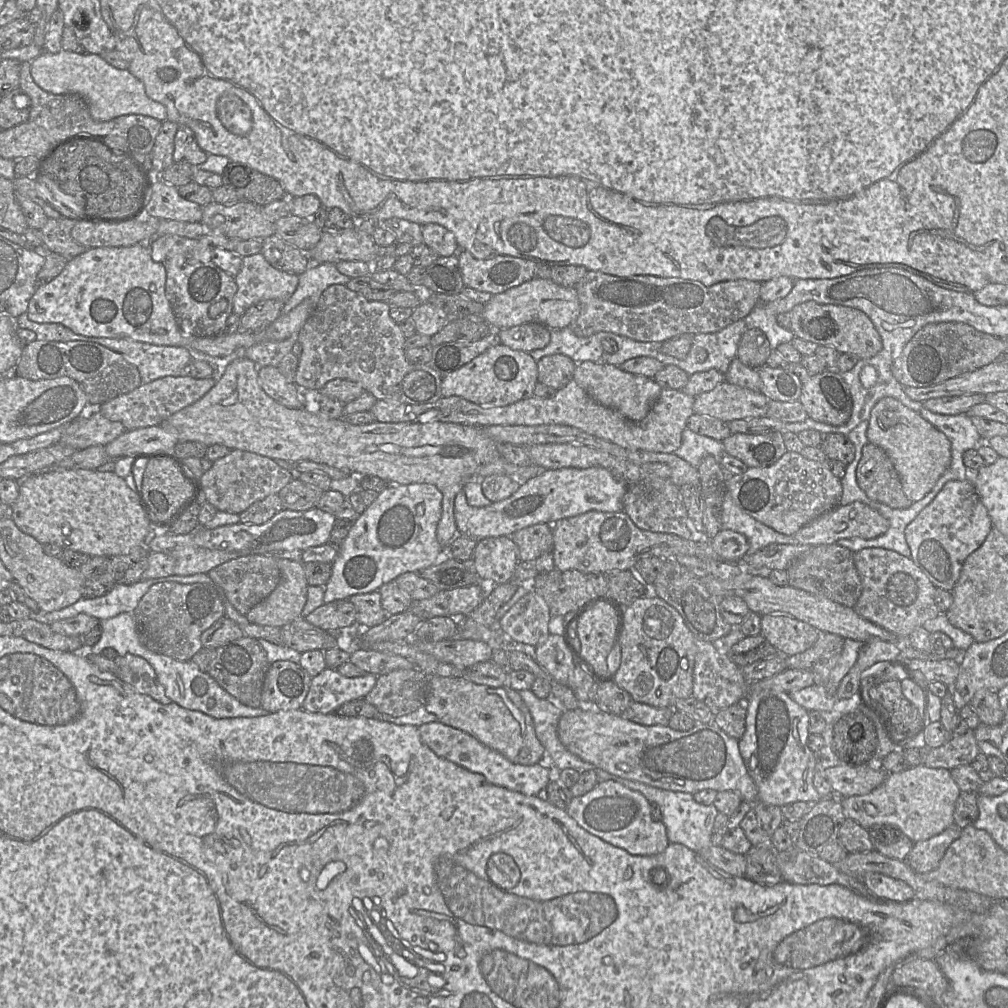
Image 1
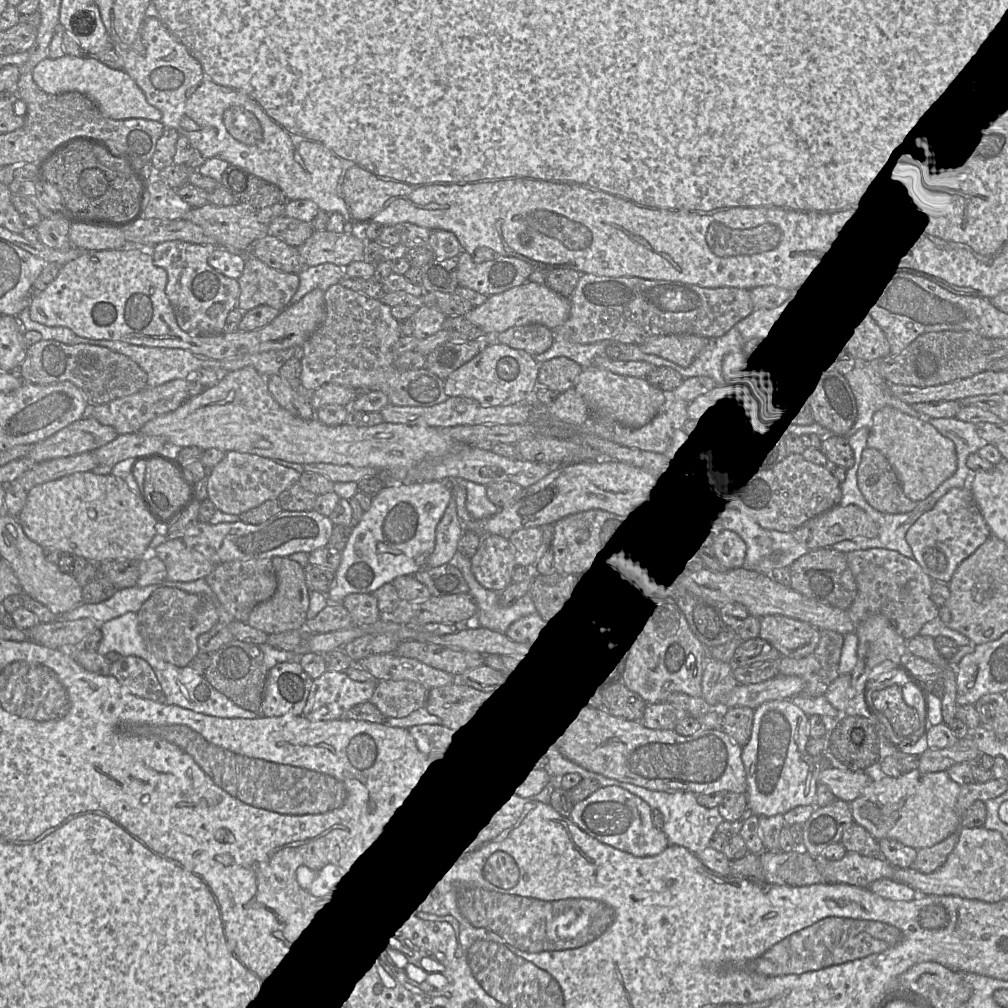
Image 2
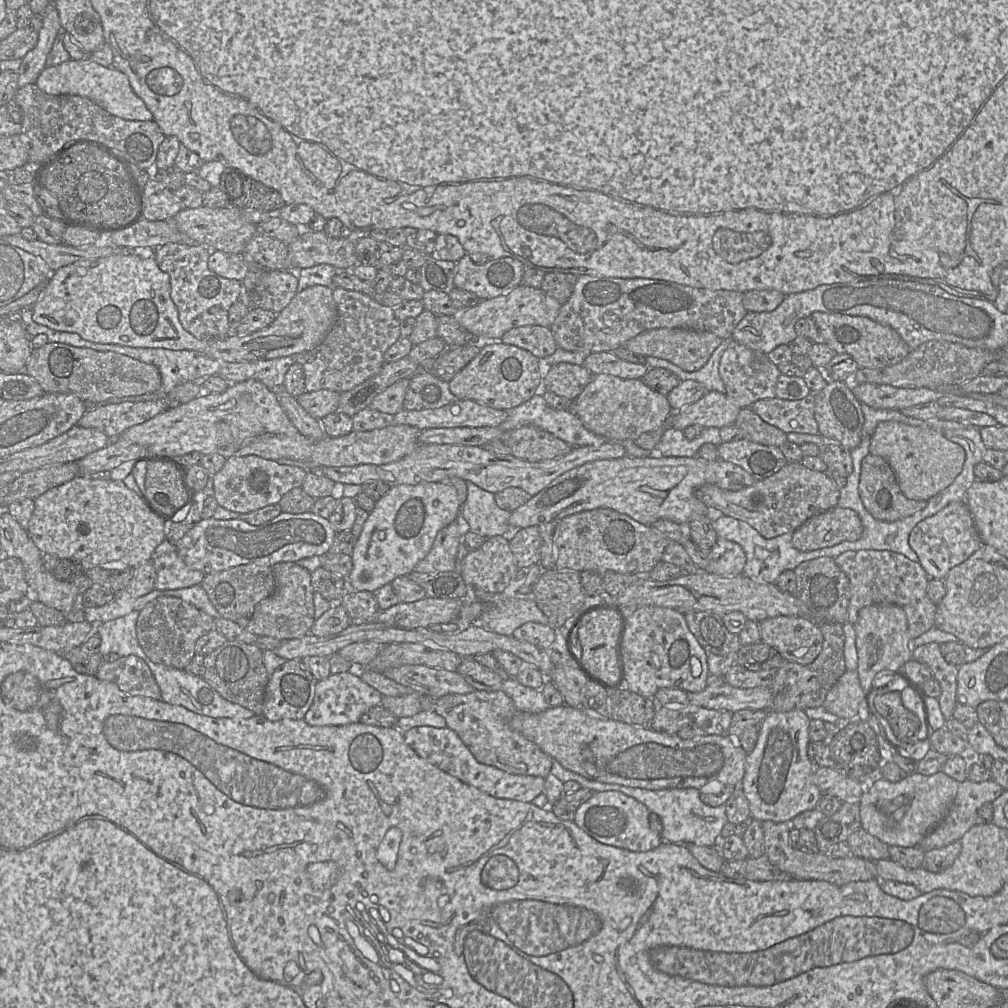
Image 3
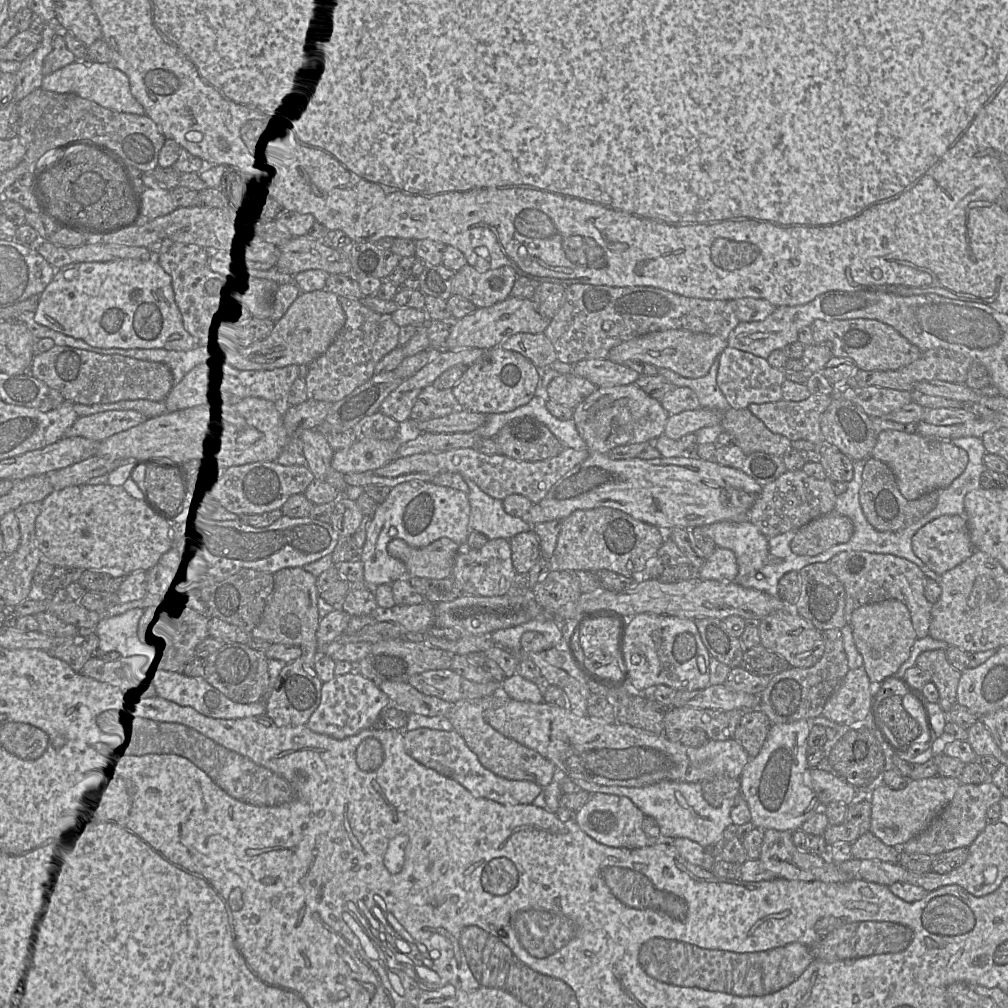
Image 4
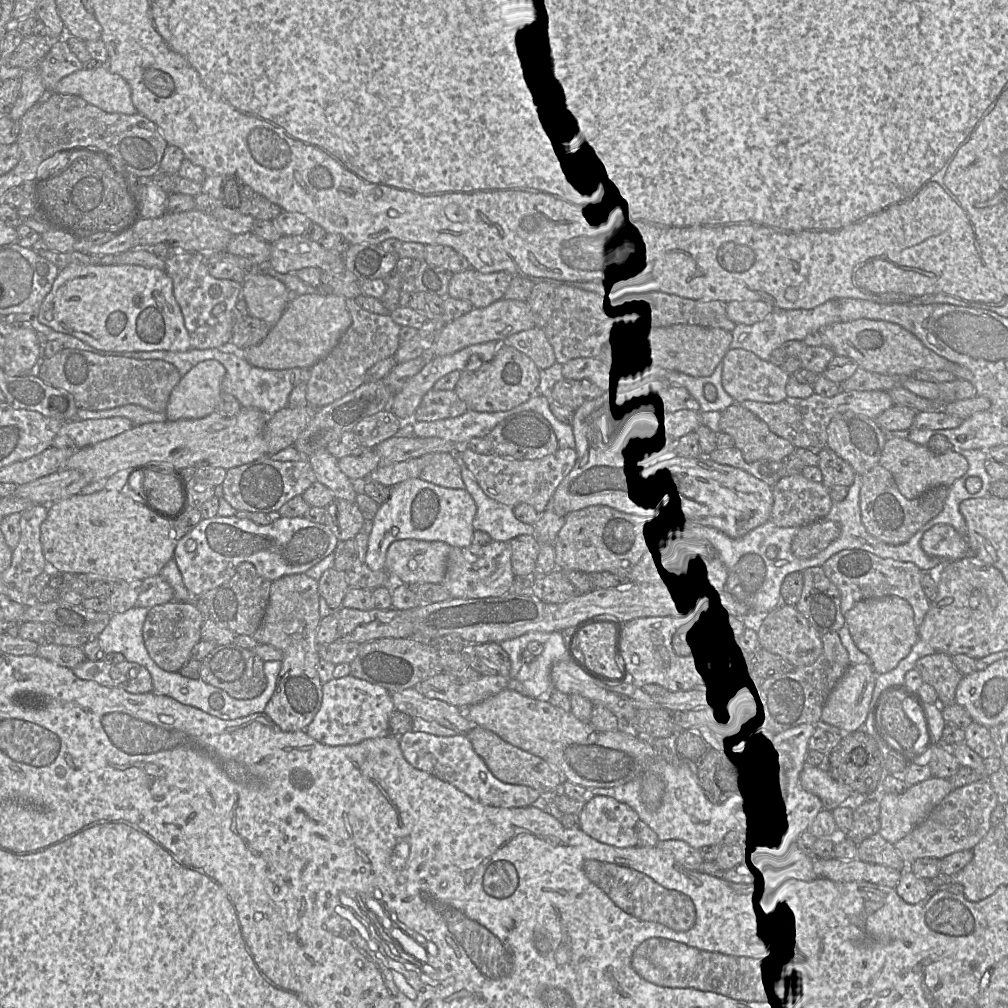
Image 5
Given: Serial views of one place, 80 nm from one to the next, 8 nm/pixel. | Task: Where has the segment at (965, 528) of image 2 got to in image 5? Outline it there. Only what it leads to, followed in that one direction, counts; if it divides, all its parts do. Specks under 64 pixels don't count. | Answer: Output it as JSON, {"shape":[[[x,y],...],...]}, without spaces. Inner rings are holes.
{"shape":[[[936,524],[927,530],[920,545],[928,556],[947,562],[959,560],[970,552],[967,539],[948,524]]]}

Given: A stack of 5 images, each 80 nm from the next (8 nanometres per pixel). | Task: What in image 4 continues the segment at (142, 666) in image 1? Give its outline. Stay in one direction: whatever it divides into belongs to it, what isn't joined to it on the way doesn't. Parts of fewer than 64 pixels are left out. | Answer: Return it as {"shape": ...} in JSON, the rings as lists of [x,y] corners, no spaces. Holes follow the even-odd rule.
{"shape":[[[91,657],[80,674],[109,683],[127,695],[157,696],[151,673],[142,662],[134,658],[104,662],[99,657]]]}

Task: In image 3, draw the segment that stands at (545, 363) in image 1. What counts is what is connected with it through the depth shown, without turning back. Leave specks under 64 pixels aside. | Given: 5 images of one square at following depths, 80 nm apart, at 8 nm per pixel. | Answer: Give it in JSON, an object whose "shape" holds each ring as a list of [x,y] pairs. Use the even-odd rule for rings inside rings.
{"shape":[[[561,362],[544,370],[542,385],[545,390],[573,403],[592,376],[583,365]]]}

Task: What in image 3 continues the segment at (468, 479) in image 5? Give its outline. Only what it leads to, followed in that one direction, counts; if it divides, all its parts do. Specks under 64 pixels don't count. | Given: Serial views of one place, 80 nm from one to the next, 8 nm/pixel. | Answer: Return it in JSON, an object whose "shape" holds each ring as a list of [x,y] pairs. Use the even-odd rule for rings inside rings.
{"shape":[[[466,481],[466,486],[467,497],[460,511],[460,520],[465,530],[484,538],[491,538],[508,537],[517,529],[509,524],[511,512],[501,509],[496,504],[495,494],[470,481]]]}

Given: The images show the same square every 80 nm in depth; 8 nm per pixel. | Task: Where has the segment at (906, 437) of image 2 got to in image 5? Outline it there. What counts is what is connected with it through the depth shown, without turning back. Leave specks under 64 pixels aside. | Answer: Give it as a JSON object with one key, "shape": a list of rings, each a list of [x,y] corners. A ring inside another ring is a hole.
{"shape":[[[898,437],[887,439],[879,464],[892,474],[898,489],[909,500],[916,499],[938,486],[950,487],[967,472],[969,467],[967,459],[956,450],[935,454],[928,446],[918,445],[909,439]]]}

